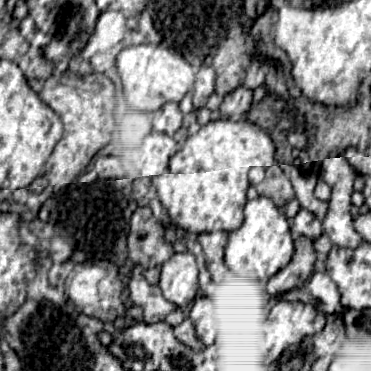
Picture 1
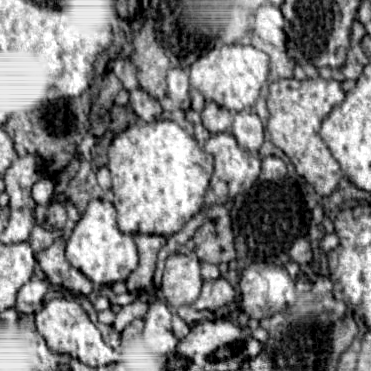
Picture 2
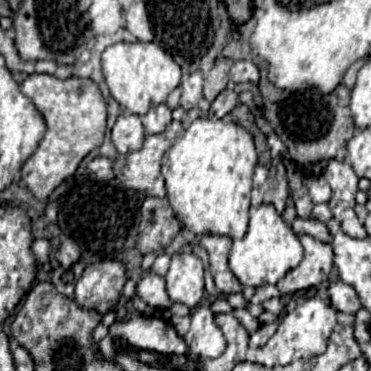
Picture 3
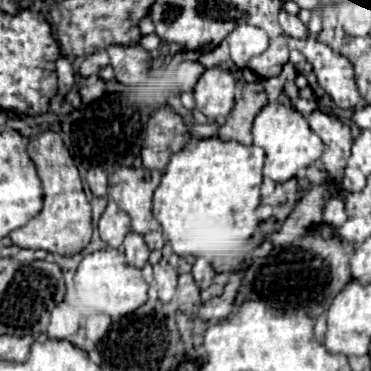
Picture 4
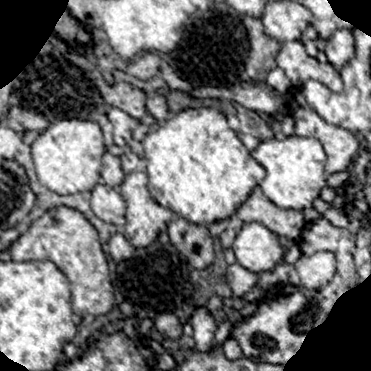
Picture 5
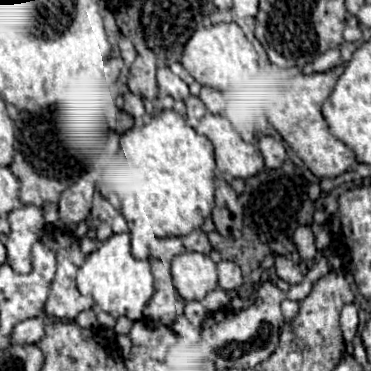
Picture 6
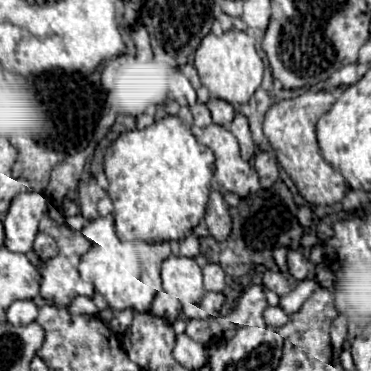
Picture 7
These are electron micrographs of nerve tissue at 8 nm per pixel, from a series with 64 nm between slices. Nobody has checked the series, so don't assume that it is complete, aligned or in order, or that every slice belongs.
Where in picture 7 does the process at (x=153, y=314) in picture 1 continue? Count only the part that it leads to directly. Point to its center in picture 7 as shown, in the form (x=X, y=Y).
(x=214, y=274)

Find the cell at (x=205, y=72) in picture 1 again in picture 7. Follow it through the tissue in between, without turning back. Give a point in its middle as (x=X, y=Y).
(x=178, y=88)

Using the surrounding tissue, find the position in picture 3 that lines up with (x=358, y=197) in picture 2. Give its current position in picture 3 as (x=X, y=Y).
(x=10, y=197)

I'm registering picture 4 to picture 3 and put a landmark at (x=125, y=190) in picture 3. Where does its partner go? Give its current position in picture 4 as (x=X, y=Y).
(x=124, y=164)

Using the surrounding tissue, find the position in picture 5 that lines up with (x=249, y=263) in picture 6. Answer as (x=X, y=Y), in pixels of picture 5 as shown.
(x=215, y=290)

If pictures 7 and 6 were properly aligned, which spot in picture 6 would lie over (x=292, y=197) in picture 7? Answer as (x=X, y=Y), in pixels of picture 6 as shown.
(x=302, y=176)

